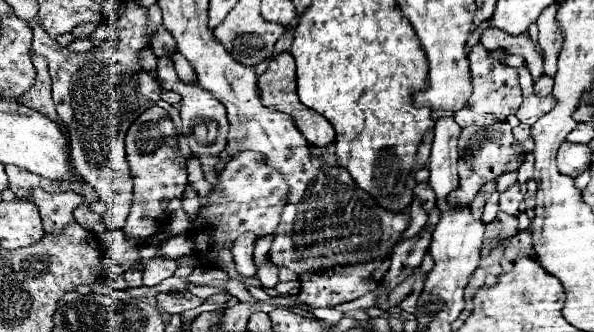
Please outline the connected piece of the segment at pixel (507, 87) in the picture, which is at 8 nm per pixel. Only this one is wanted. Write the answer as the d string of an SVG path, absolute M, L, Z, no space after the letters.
M475 44L469 52L469 62L471 62L471 74L473 74L473 94L471 100L465 104L461 112L457 112L455 122L461 124L461 128L477 126L477 128L487 128L495 122L505 122L511 114L517 112L517 106L521 104L521 90L519 88L519 76L517 68L509 68L501 64L499 60L493 60L483 44Z

